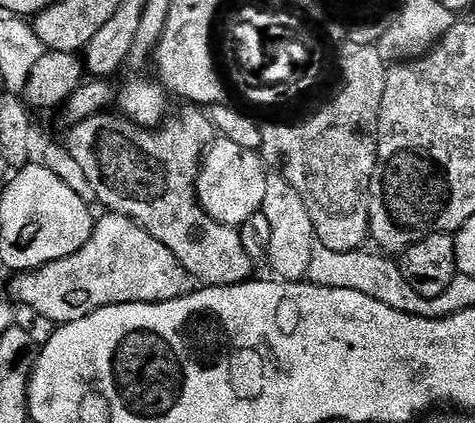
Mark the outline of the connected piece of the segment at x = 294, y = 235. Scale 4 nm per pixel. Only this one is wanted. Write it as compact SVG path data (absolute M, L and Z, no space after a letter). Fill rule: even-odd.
M271 173L264 184L264 204L260 213L268 220L268 228L272 228L268 265L274 269L273 277L284 282L303 281L310 272L316 239L312 216L308 216L308 208L304 200L300 200L300 192L296 192L296 188L292 188L281 174Z

